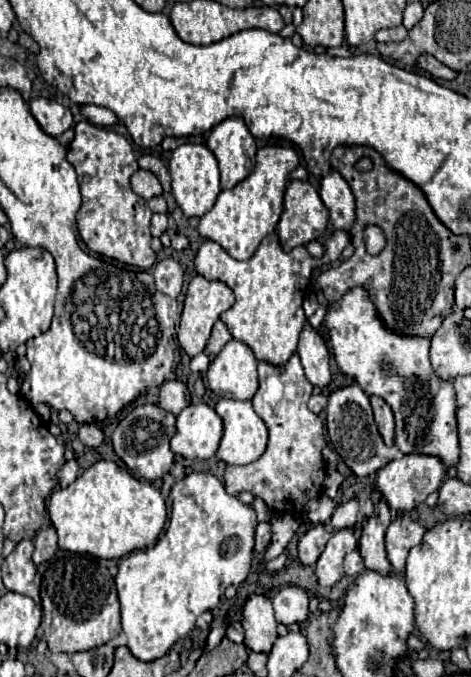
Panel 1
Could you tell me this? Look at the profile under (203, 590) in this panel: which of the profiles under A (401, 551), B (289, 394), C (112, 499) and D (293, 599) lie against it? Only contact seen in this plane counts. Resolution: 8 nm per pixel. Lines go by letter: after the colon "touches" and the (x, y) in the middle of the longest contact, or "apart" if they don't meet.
A: apart
B: touches (227, 490)
C: touches (146, 547)
D: apart

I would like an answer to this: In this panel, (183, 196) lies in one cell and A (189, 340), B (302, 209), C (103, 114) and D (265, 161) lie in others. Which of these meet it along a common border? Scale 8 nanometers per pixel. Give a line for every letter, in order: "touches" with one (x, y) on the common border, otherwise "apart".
A: apart
B: apart
C: apart
D: touches (212, 205)

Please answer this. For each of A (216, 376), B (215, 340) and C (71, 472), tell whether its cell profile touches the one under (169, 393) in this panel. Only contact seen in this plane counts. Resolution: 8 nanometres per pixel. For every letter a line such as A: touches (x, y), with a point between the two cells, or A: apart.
A: apart
B: apart
C: apart

